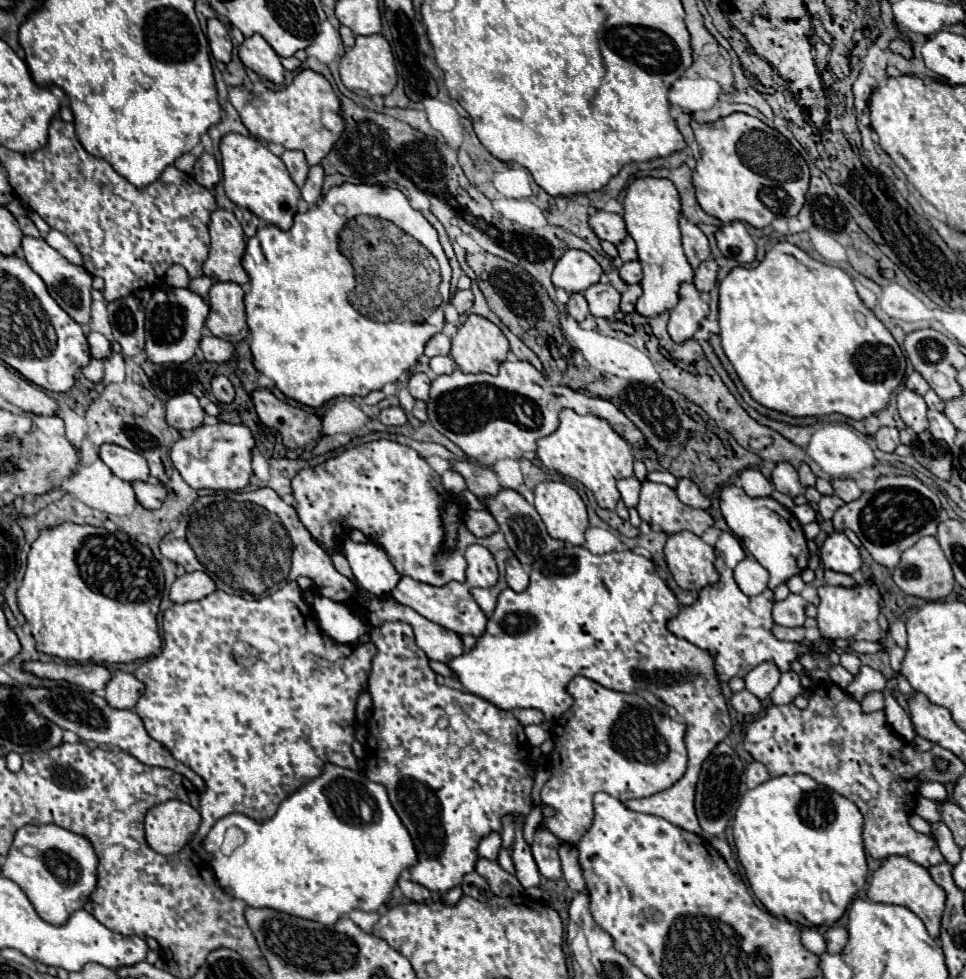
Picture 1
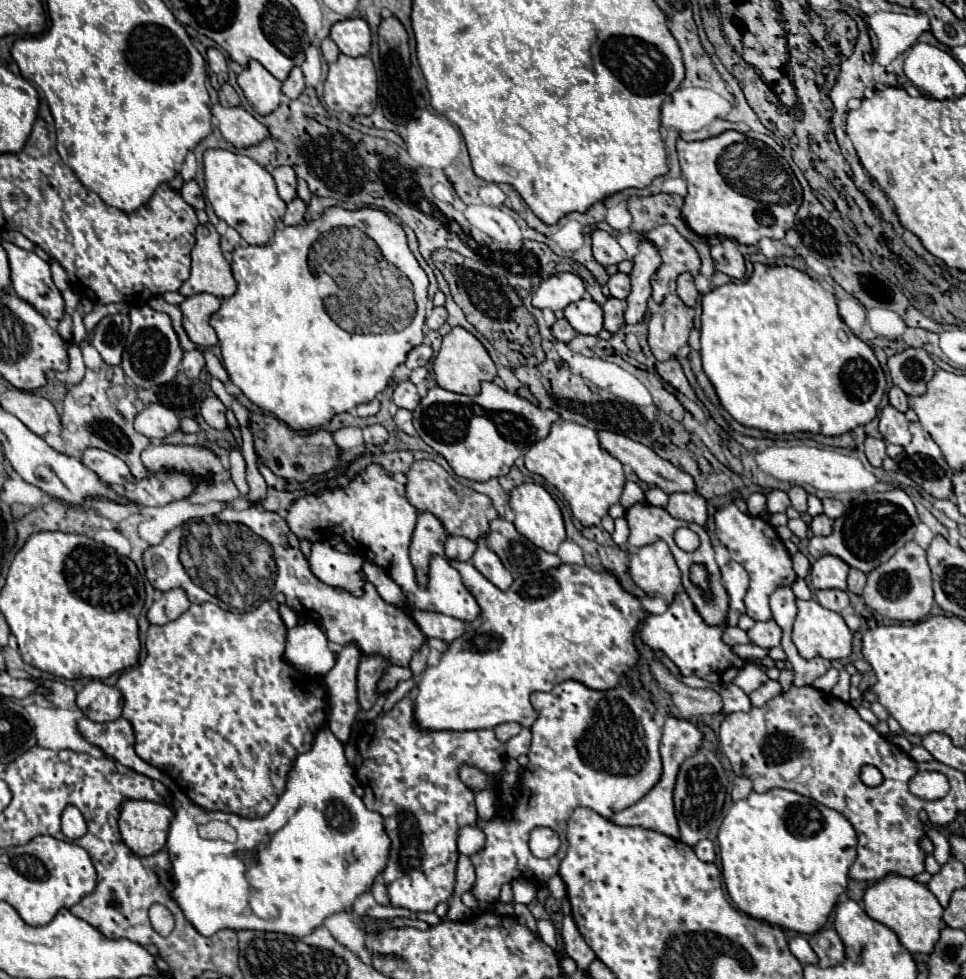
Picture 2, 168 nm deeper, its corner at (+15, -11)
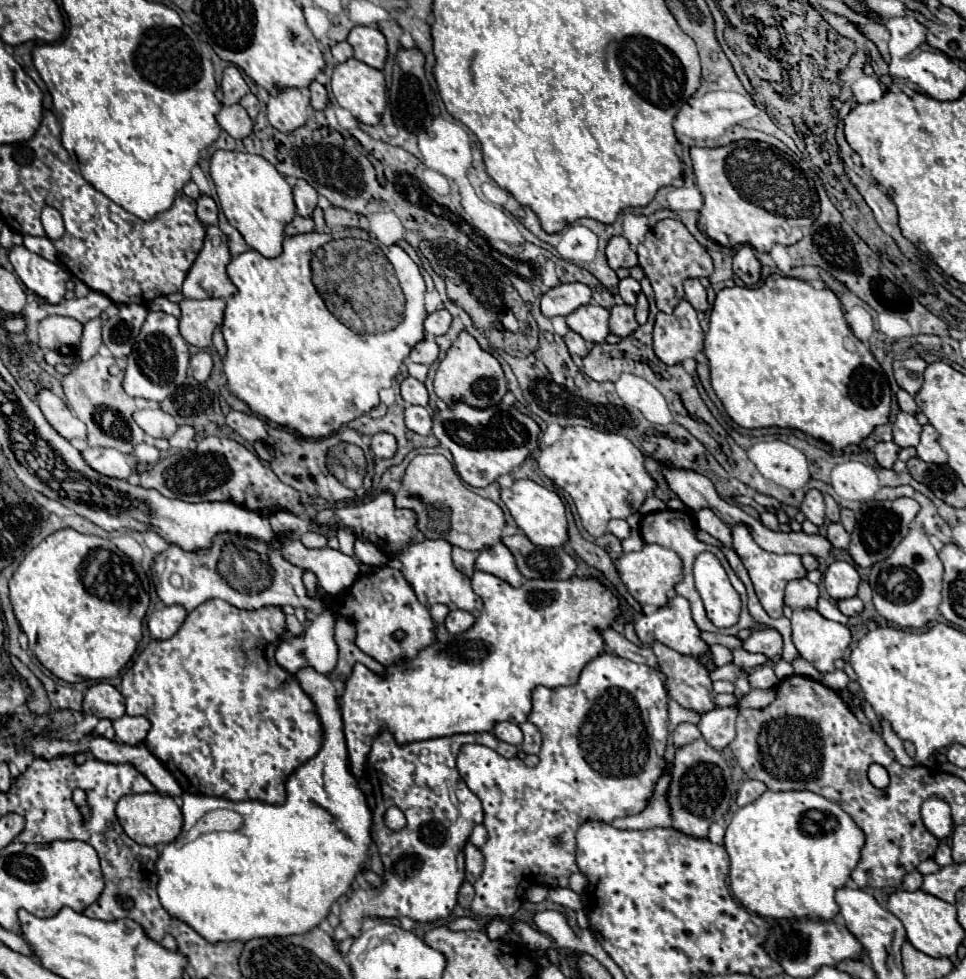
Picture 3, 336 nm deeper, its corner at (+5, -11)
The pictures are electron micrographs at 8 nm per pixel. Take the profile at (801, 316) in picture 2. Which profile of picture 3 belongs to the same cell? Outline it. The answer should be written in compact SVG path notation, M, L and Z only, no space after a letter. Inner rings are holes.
M771 274L759 288L733 286L733 288L723 288L721 292L717 292L709 322L711 322L711 326L709 326L709 332L705 336L705 354L709 360L709 368L711 368L711 384L713 384L717 398L723 402L727 414L731 416L731 420L735 424L739 424L743 428L769 428L769 426L795 428L795 430L801 430L813 438L825 440L835 450L841 450L849 444L859 444L863 438L867 438L871 434L871 430L875 426L889 422L889 406L891 406L889 380L887 380L881 364L871 354L871 350L859 338L853 336L849 324L845 322L841 302L833 290L829 290L829 288L815 290L809 282L805 282L801 278L787 278L787 276Z

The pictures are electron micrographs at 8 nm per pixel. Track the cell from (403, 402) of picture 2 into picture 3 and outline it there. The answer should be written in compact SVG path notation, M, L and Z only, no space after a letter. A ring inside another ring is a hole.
M405 378L403 384L401 384L401 396L407 404L419 404L419 406L425 406L429 404L429 394L427 394L427 388L423 382L415 380L415 378Z

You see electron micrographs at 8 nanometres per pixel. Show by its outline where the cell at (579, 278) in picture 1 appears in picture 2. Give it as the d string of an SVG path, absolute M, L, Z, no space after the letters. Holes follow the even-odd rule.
M563 272L555 274L541 282L537 292L533 292L533 306L543 310L549 308L553 312L565 310L565 306L581 300L585 294L585 284L577 274Z

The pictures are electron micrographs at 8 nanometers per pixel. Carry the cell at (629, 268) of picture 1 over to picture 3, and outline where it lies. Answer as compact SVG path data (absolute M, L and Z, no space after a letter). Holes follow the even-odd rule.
M629 276L629 278L623 278L619 282L619 296L625 300L625 304L635 304L639 292L641 292L641 286L635 278Z

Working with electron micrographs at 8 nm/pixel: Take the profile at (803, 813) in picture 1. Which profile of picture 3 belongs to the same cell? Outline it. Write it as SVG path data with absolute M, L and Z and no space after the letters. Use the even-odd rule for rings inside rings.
M787 790L787 792L763 792L751 804L739 808L725 832L725 850L731 860L729 886L735 898L747 910L763 918L819 918L833 920L839 912L835 892L845 888L847 878L861 858L865 844L863 830L853 818L835 802L809 792L809 790Z

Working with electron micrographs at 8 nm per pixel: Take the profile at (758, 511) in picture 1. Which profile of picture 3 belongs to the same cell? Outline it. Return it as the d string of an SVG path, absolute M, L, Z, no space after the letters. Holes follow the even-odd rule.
M735 524L731 528L733 532L733 548L735 552L739 554L739 558L743 560L749 576L751 576L751 582L753 582L753 588L755 588L755 594L761 602L761 606L765 608L765 612L771 616L771 618L781 618L783 616L783 590L785 590L785 584L789 580L797 580L797 578L805 578L807 570L803 568L801 564L801 556L797 554L771 554L771 552L765 552L753 538L751 538L751 532L747 530L745 524Z

